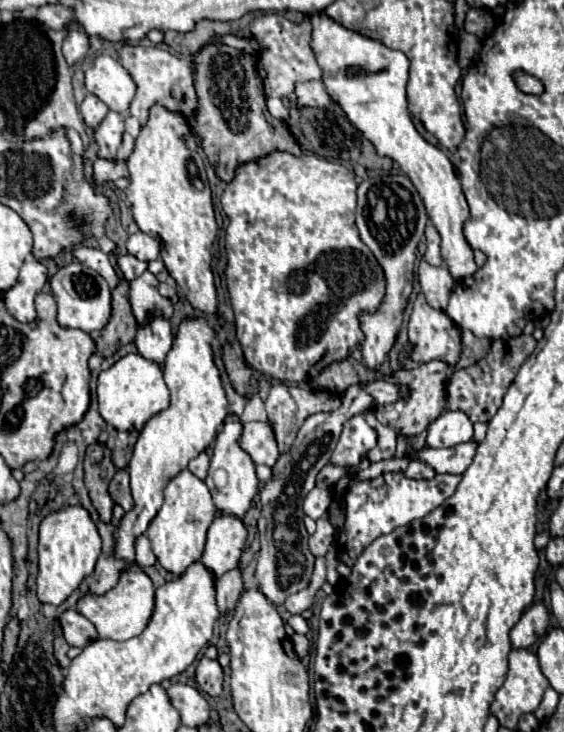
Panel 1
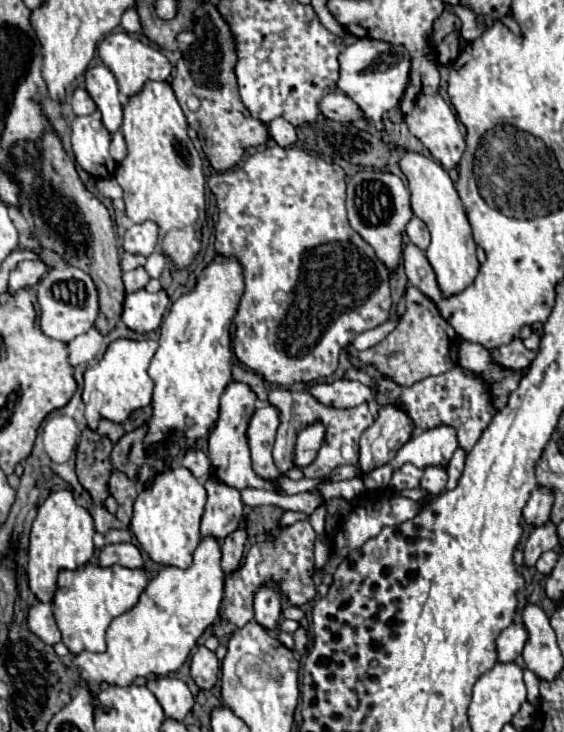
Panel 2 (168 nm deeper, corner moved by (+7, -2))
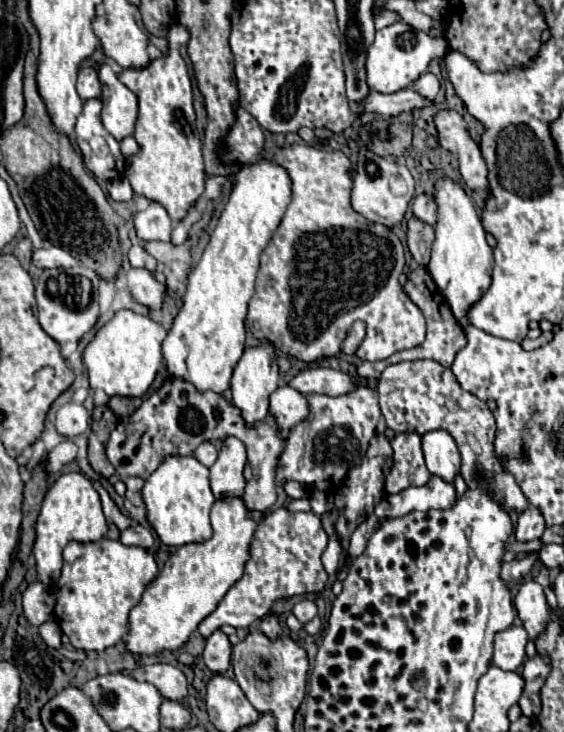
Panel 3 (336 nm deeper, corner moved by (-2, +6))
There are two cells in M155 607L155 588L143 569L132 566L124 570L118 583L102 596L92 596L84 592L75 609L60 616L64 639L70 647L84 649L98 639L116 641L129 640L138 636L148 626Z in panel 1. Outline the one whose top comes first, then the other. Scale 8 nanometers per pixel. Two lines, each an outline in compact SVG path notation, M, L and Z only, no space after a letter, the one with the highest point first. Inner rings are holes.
M132 566L124 570L118 583L102 596L92 596L84 592L78 600L75 611L82 613L96 627L99 639L116 641L129 640L138 636L148 626L155 607L155 588L143 569Z
M75 609L63 612L60 623L64 639L70 647L84 649L88 644L99 639L94 624Z

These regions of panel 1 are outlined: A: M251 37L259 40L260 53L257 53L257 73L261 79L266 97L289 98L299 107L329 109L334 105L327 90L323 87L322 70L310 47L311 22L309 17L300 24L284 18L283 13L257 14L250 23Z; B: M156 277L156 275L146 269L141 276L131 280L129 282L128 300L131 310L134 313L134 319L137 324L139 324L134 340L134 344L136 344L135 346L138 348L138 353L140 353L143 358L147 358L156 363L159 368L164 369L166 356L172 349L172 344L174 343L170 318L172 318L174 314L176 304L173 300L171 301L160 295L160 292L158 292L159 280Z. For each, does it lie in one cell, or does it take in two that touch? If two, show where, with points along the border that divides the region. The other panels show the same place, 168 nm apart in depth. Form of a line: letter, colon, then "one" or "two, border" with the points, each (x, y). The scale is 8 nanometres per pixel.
A: two, border (320, 80), (299, 81), (293, 88), (296, 103)
B: two, border (169, 321), (151, 315), (148, 321), (139, 327)

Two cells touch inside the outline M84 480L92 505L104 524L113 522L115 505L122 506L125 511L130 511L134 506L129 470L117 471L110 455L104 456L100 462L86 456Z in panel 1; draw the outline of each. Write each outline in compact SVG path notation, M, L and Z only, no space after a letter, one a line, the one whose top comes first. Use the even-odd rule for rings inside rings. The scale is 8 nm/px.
M110 455L104 456L100 462L94 462L92 458L86 456L85 487L90 495L92 505L100 515L100 521L104 524L113 522L112 512L115 504L109 496L108 488L116 471Z
M118 470L115 472L108 488L109 496L115 505L122 506L125 511L130 511L134 506L130 486L129 470Z

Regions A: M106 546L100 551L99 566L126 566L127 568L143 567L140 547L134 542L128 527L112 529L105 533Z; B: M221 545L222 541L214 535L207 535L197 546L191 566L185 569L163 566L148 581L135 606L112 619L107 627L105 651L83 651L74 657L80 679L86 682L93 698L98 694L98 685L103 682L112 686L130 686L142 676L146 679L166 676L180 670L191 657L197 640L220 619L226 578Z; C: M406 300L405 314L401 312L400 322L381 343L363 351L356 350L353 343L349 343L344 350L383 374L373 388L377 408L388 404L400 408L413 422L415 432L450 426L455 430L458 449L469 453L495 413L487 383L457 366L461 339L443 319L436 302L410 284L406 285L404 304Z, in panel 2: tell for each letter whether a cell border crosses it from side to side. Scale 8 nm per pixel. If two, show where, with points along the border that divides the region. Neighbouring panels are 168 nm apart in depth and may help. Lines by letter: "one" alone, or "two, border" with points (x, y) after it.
A: two, border (133, 542), (124, 541), (108, 543), (106, 545)
B: one
C: two, border (456, 365), (442, 373), (427, 375), (409, 385), (401, 385), (385, 374), (383, 375)

